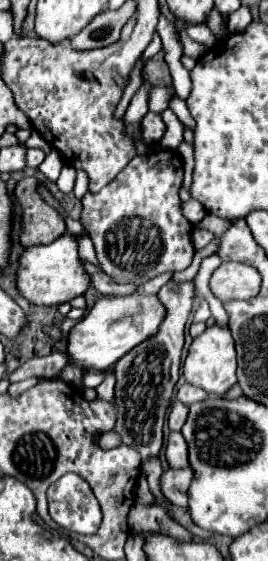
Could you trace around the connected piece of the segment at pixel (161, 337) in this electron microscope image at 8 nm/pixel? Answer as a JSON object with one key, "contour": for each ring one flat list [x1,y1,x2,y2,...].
{"contour":[[167,282,159,292,157,298,165,306,167,314,161,322,157,334,137,348,129,350,121,360,115,364,115,406,117,406,117,422,113,432,121,436,121,442,127,446,135,446,143,460,149,456,157,456,163,446,163,422,165,414,171,404,173,388,179,378,179,362,181,362,181,348,183,348,183,330,185,322,191,312,193,304,193,284,175,284]]}

